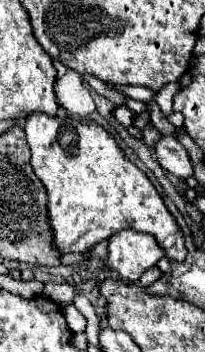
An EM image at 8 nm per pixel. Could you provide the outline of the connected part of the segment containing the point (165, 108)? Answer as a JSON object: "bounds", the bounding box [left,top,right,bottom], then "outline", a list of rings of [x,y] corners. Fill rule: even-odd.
{"bounds":[155,81,181,115],"outline":[[[175,81],[175,83],[169,83],[169,85],[165,85],[163,89],[159,89],[159,93],[155,93],[155,101],[157,101],[157,105],[161,107],[161,111],[163,111],[163,115],[169,115],[173,109],[171,109],[171,99],[173,99],[173,95],[177,93],[181,89],[181,85],[179,85],[179,81]]]}

